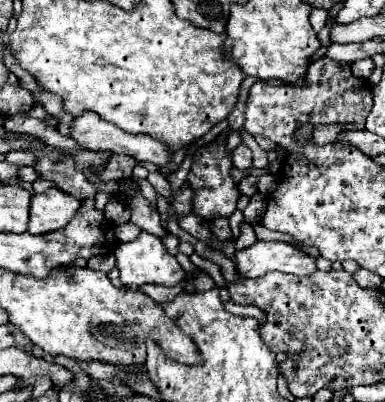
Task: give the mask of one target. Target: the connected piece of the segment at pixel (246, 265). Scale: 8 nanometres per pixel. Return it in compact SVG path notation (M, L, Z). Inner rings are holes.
M256 241L250 247L236 251L232 263L240 277L260 277L268 271L292 275L310 275L316 271L310 255L280 241Z

